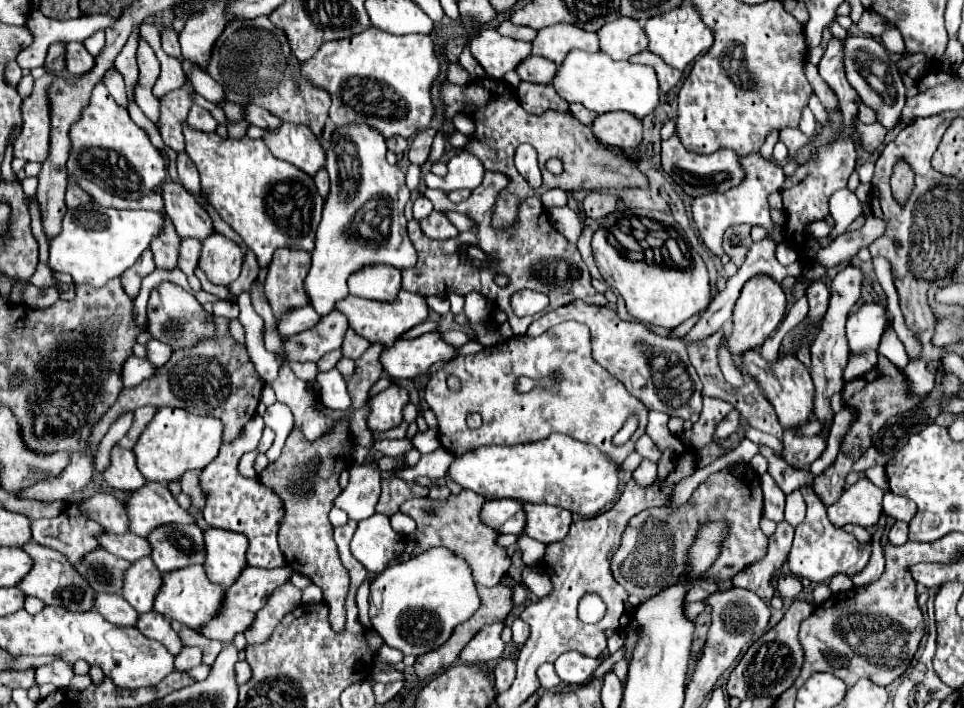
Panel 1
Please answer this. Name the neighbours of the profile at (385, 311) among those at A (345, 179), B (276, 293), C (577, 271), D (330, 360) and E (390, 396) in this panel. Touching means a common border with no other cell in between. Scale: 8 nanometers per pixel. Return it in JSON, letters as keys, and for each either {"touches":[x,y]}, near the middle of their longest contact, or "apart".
{"A":{"touches":[339,300]},"B":"apart","C":{"touches":[414,293]},"D":"apart","E":"apart"}

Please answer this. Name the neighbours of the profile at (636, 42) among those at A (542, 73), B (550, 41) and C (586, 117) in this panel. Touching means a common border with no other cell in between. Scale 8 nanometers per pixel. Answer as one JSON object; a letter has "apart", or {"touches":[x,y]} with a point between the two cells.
{"A":"apart","B":{"touches":[598,40]},"C":"apart"}

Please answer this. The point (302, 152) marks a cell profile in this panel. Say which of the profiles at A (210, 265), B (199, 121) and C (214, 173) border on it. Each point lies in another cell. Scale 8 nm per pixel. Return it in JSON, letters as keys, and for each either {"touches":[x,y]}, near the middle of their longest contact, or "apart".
{"A":"apart","B":"apart","C":{"touches":[284,160]}}

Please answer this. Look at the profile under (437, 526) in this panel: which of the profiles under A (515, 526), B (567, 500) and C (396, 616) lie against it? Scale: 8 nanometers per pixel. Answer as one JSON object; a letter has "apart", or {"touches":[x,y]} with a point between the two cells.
{"A":{"touches":[485,523]},"B":{"touches":[475,492]},"C":{"touches":[453,554]}}

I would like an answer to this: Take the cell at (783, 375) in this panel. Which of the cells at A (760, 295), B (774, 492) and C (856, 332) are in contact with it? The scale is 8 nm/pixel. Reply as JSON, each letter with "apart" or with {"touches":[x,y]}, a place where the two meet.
{"A":{"touches":[747,350]},"B":"apart","C":"apart"}

